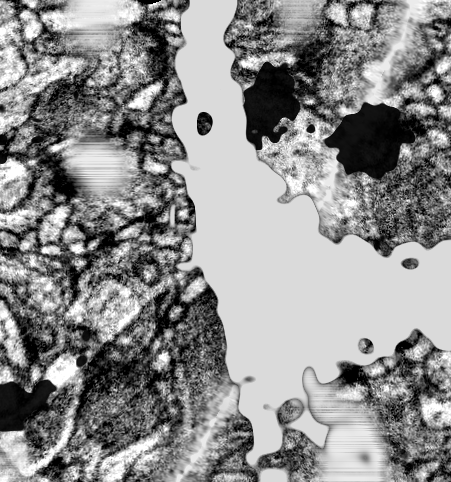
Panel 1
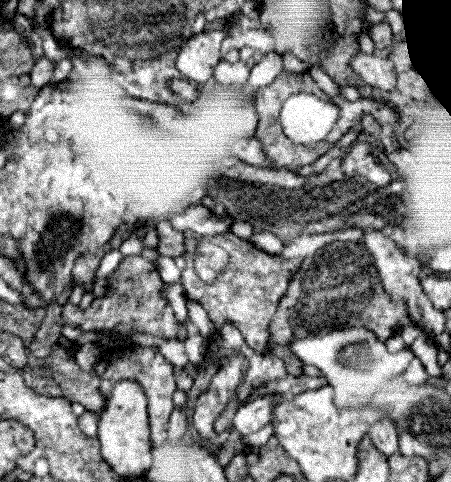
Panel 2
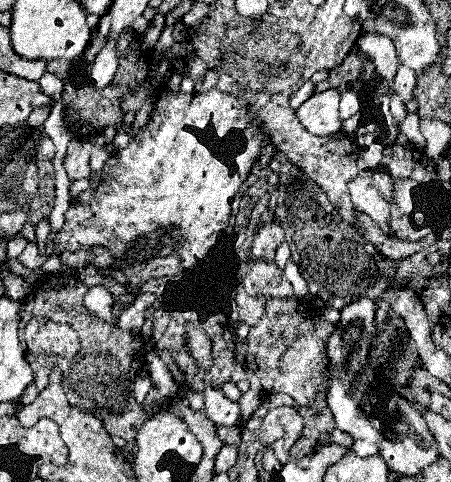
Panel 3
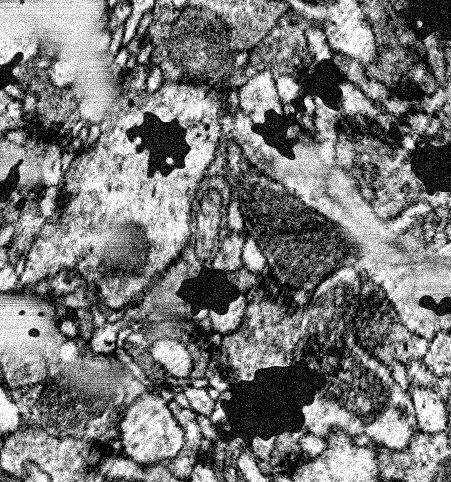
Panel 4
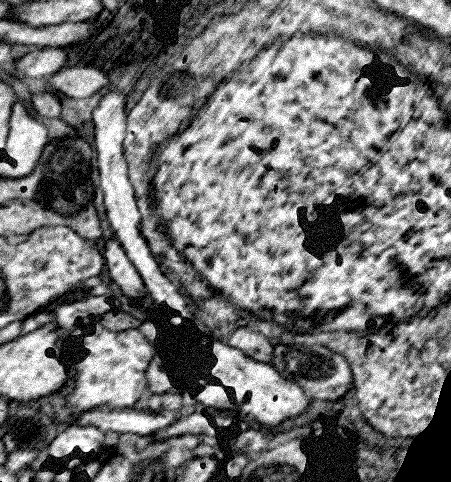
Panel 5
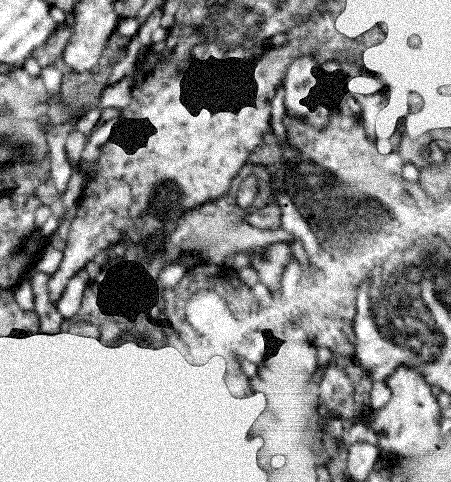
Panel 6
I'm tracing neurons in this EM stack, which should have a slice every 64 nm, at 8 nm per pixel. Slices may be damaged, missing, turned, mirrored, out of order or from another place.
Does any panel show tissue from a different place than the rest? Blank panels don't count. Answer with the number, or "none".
5

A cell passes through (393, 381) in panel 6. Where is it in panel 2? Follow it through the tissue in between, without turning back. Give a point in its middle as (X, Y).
(321, 437)

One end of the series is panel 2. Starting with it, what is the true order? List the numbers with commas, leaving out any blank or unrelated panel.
2, 1, 3, 4, 6

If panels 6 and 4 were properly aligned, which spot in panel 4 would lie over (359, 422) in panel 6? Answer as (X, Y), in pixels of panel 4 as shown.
(278, 473)

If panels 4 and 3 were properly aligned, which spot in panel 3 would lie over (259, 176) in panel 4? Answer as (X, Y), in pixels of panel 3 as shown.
(302, 179)

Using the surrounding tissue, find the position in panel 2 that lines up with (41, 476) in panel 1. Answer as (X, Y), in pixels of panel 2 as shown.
(401, 349)

